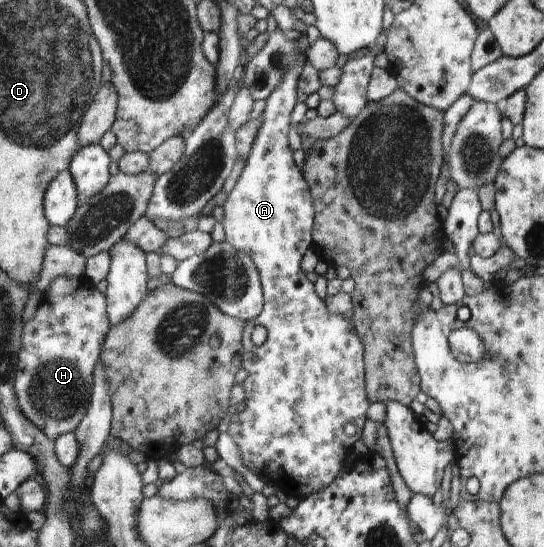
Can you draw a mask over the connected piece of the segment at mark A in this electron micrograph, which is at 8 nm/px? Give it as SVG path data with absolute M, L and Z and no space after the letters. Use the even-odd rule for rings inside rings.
M300 55L296 64L287 68L287 71L282 75L280 84L272 90L272 92L266 98L266 107L261 114L261 125L258 129L256 138L252 143L251 151L247 156L243 172L233 186L233 189L228 193L228 196L224 198L222 202L222 208L224 210L224 216L221 220L225 232L225 241L228 241L232 246L235 246L238 250L246 252L250 255L252 262L257 266L259 277L261 280L263 290L263 309L261 313L256 316L254 320L248 321L245 324L243 335L242 335L242 355L241 355L241 368L245 368L248 371L248 377L242 383L245 390L245 410L237 413L231 418L231 424L228 427L227 433L234 439L234 442L238 445L242 462L248 470L258 470L260 476L264 477L267 483L272 483L277 489L282 490L288 497L296 497L302 500L311 494L316 494L326 488L335 478L342 474L344 471L344 464L346 458L351 452L352 446L356 441L359 441L362 436L362 428L364 422L366 422L366 410L370 406L370 403L366 396L365 391L365 364L364 364L364 349L363 344L360 342L360 337L357 335L356 329L354 328L351 320L337 314L330 314L328 312L326 303L323 299L318 298L314 285L308 281L306 274L300 269L300 262L302 256L308 248L311 248L312 244L312 231L315 217L315 210L313 207L312 197L310 189L306 180L304 180L301 170L294 163L292 158L293 150L290 149L288 143L288 130L290 126L290 114L292 109L297 104L297 82L300 73L303 69L303 64L306 62L305 58ZM254 326L264 326L267 330L266 341L258 346L252 343L250 336Z

